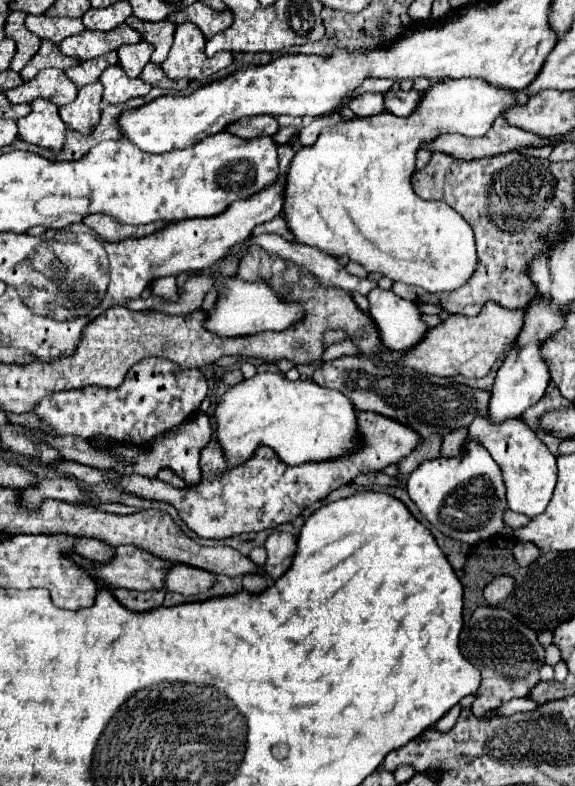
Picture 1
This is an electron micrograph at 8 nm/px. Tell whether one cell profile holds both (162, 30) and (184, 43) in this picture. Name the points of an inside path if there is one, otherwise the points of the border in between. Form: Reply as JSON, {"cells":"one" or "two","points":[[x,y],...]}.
{"cells":"two","points":[[160,65],[167,59],[171,50],[176,24]]}

